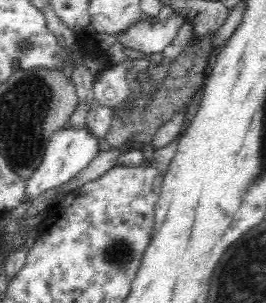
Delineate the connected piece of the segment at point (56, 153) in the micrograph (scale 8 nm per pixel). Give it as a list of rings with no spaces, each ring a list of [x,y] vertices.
[[[70,126],[60,129],[52,135],[45,149],[43,160],[38,169],[25,181],[24,198],[22,203],[31,203],[48,189],[54,189],[62,183],[68,183],[82,169],[86,169],[88,163],[98,155],[98,140],[87,129],[73,129]]]

